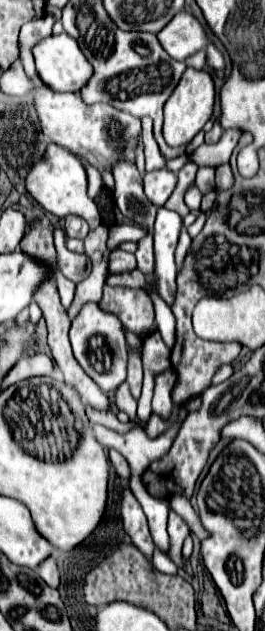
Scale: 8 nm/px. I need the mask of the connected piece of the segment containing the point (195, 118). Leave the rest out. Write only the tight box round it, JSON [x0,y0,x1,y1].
[162,69,216,147]

